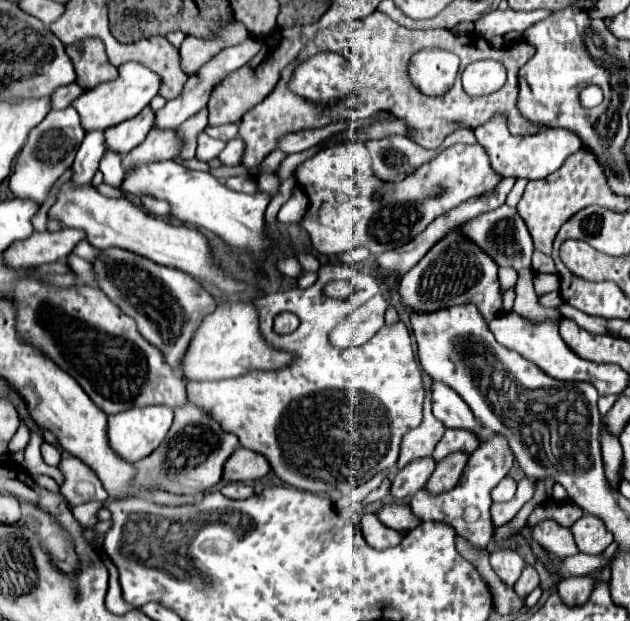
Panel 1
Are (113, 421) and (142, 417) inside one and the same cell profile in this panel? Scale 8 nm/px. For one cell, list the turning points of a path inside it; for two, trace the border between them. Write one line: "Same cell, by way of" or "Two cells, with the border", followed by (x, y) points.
Same cell, by way of (128, 422)

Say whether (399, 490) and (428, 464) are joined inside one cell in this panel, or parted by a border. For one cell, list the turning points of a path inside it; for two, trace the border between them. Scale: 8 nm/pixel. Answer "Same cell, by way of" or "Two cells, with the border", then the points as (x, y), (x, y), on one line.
Same cell, by way of (402, 492), (412, 475)

